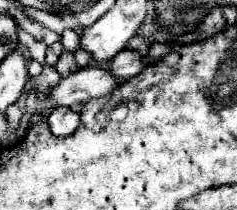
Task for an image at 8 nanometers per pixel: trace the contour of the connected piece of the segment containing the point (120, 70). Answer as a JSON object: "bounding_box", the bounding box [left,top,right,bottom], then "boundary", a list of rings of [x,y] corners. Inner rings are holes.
{"bounding_box":[108,50,150,80],"boundary":[[[122,50],[118,56],[114,56],[108,62],[108,70],[112,76],[116,76],[116,80],[128,80],[128,78],[136,76],[138,72],[142,72],[144,66],[148,66],[148,64],[150,64],[150,60],[134,54],[134,50]]]}

